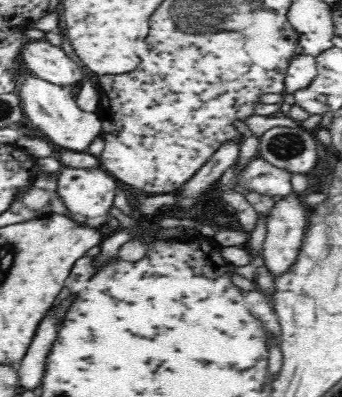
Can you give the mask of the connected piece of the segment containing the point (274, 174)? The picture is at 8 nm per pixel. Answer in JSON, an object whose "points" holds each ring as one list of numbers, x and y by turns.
{"points":[[257,156,247,164,247,168,241,172,240,183,236,187,241,194,247,191,257,191,257,194,272,197,275,194,285,196,292,191,292,174,284,168,279,168,271,162]]}

